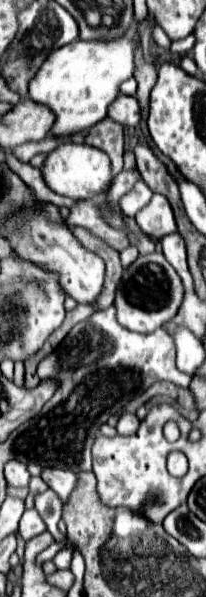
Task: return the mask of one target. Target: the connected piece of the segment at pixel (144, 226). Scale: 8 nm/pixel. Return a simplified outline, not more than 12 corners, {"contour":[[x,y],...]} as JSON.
{"contour":[[162,195],[136,215],[146,235],[178,231],[170,201]]}

